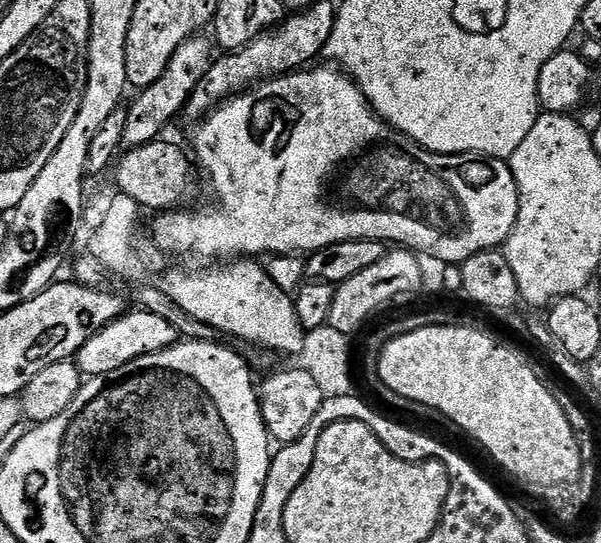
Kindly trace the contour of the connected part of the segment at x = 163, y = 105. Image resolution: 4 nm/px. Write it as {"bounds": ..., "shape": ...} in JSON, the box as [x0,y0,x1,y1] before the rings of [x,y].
{"bounds":[120,33,215,148],"shape":[[[205,33],[192,35],[190,39],[183,41],[183,45],[179,45],[179,49],[175,49],[164,73],[154,83],[142,86],[141,96],[130,105],[129,111],[124,112],[125,124],[120,144],[122,148],[142,147],[158,142],[160,135],[157,134],[164,129],[180,107],[182,110],[186,106],[192,91],[209,71],[209,64],[215,59],[213,51],[215,52],[214,40]]]}

